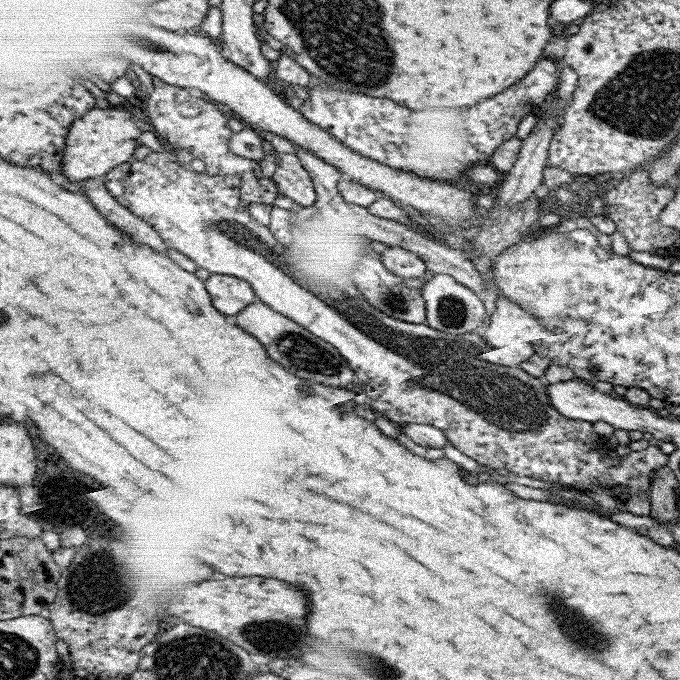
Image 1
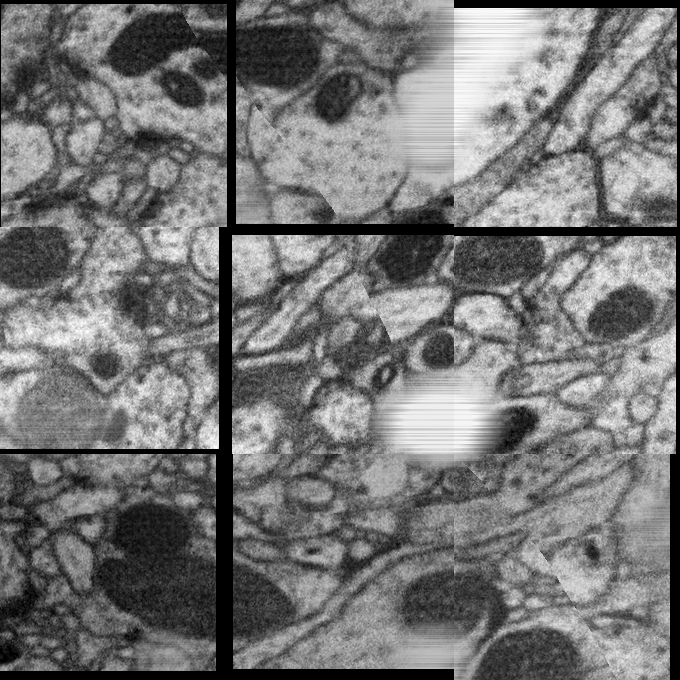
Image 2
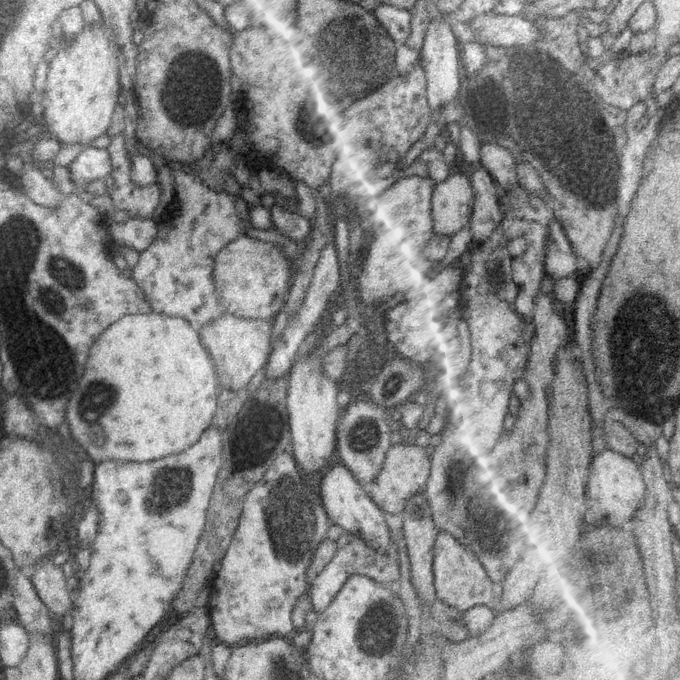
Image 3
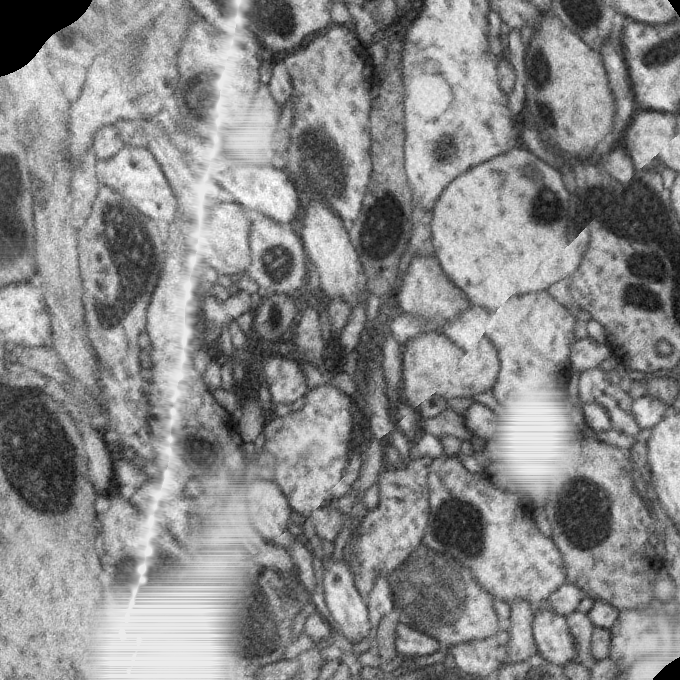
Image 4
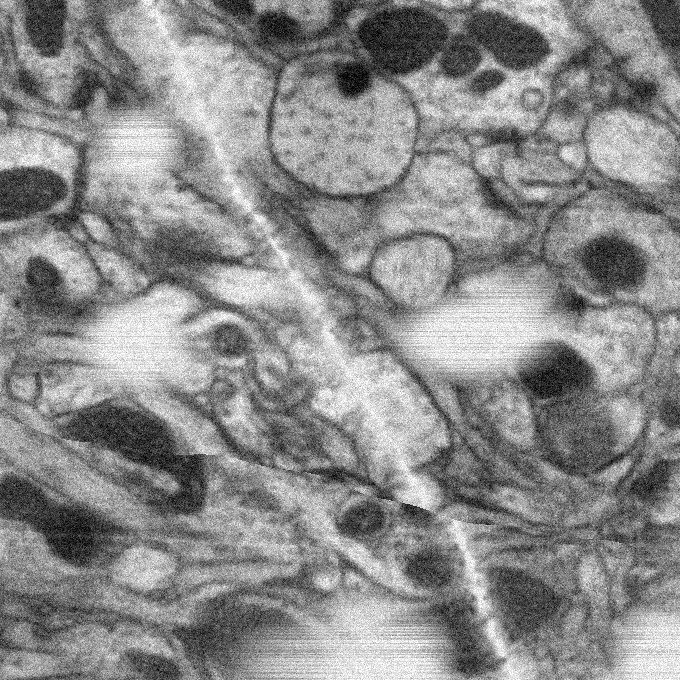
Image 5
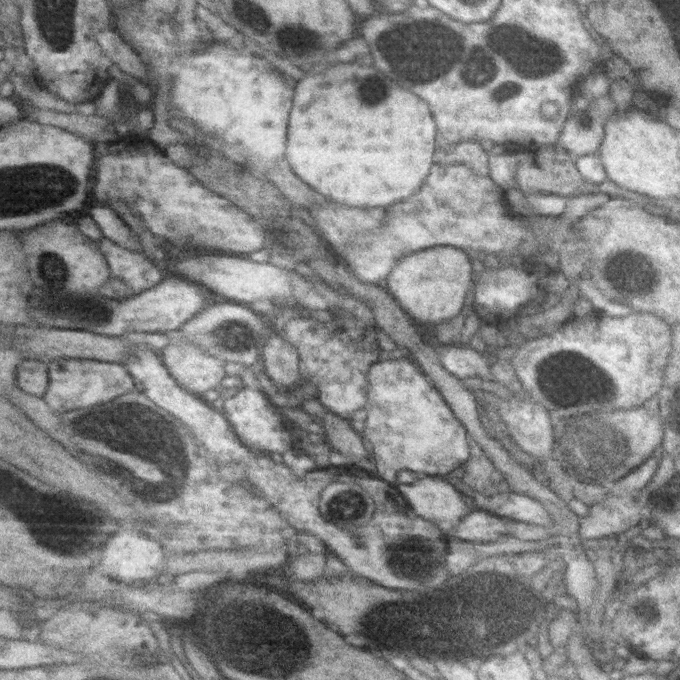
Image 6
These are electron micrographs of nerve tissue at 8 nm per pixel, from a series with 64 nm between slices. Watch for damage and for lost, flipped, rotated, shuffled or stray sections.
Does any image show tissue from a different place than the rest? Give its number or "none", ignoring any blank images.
1

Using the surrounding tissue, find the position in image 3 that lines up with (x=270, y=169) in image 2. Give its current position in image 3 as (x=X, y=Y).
(x=175, y=327)

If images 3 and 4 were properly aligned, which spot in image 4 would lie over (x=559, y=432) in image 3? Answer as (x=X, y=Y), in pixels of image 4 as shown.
(x=86, y=342)

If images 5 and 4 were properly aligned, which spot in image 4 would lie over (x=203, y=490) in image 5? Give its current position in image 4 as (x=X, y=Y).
(x=123, y=319)

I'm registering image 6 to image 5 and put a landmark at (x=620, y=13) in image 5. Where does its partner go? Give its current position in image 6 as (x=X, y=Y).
(x=638, y=24)

